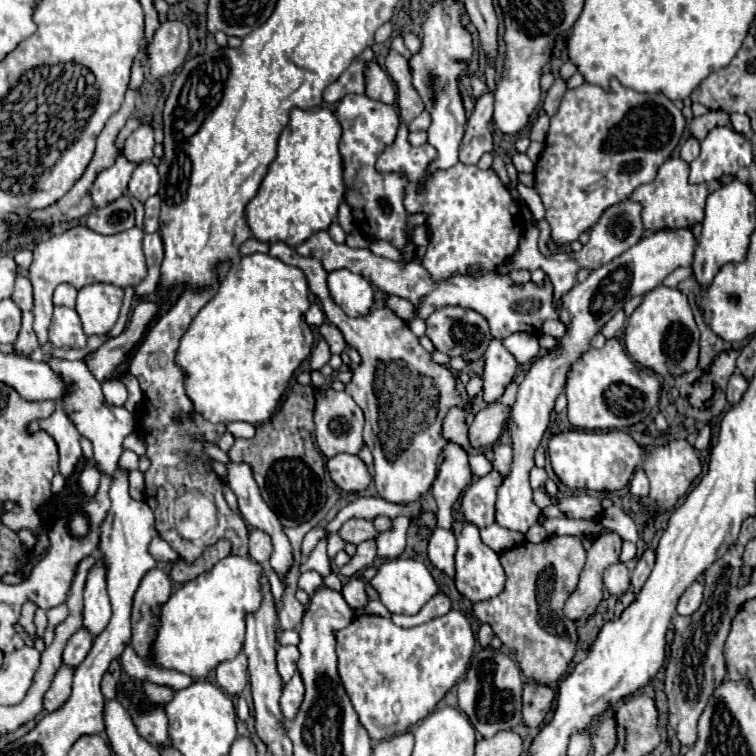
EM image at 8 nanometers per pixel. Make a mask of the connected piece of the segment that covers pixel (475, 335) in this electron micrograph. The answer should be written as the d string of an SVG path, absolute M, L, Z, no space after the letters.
M443 306L443 308L435 310L427 318L425 334L427 334L427 338L433 342L433 346L439 352L445 352L449 356L461 356L467 362L479 360L485 354L485 350L489 346L489 340L491 340L487 320L479 312L467 310L467 308L459 308L459 306Z

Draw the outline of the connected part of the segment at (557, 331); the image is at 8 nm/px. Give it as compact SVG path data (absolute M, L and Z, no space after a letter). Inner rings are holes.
M549 320L543 324L543 334L551 334L555 338L561 338L563 332L567 332L567 326L561 320Z

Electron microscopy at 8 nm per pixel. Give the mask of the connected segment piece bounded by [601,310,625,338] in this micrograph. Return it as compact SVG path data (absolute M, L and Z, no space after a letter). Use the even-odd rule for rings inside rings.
M619 310L619 312L601 328L601 334L603 334L605 338L615 338L617 332L623 328L623 324L625 324L625 312Z

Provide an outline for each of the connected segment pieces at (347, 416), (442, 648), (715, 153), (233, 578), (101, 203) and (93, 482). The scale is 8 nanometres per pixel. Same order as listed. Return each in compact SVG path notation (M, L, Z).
M329 388L325 396L317 398L315 404L315 440L319 450L327 458L341 452L359 454L359 450L363 448L363 422L363 412L357 402L347 392L335 392Z
M451 610L449 614L415 628L399 628L391 618L367 614L355 618L347 628L335 630L335 640L343 688L359 714L361 726L367 730L369 738L375 740L385 740L393 734L401 734L415 722L423 720L429 712L433 712L447 690L465 676L475 644L469 620L463 612L457 610Z
M717 126L701 142L701 154L689 164L689 180L691 184L727 180L751 160L751 142L731 128Z
M233 556L219 560L209 572L203 572L201 576L193 578L191 582L185 582L163 606L161 614L161 628L157 634L157 640L153 644L153 662L159 668L177 670L183 674L189 674L191 678L205 678L211 670L215 670L221 662L235 658L243 648L243 636L245 636L245 618L251 612L259 610L259 604L263 602L263 590L259 584L259 578L265 576L265 568L251 560L249 556Z
M117 156L115 164L107 170L103 170L91 190L91 198L95 208L105 208L113 200L125 194L127 190L127 180L131 178L131 172L135 170L137 164L129 162L125 156Z
M87 466L87 468L81 472L81 476L79 476L81 490L83 490L85 494L93 496L93 494L95 494L95 490L97 490L97 486L99 486L99 478L101 478L99 470L97 470L97 468L93 468L93 466Z

